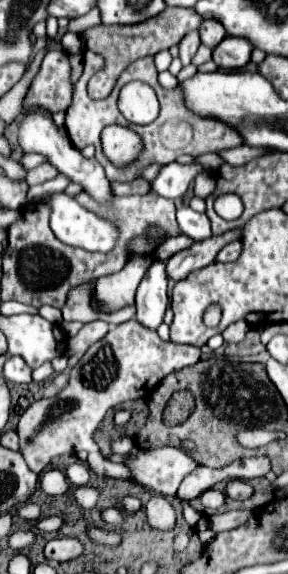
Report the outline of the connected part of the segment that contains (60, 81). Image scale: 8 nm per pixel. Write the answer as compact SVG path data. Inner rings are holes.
M48 51L42 59L40 69L22 101L22 105L32 105L32 109L44 109L48 113L66 111L72 103L72 83L70 83L70 65L68 59L58 51Z

